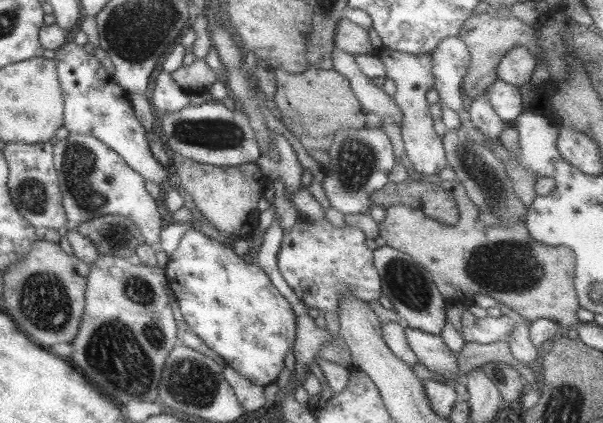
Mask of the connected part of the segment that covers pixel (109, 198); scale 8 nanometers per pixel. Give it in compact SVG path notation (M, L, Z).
M69 133L52 145L52 160L61 190L61 206L65 212L63 229L73 230L77 224L100 215L123 215L135 223L145 239L144 244L158 250L159 231L166 221L157 212L155 198L145 190L143 177L135 173L118 153L93 135Z

